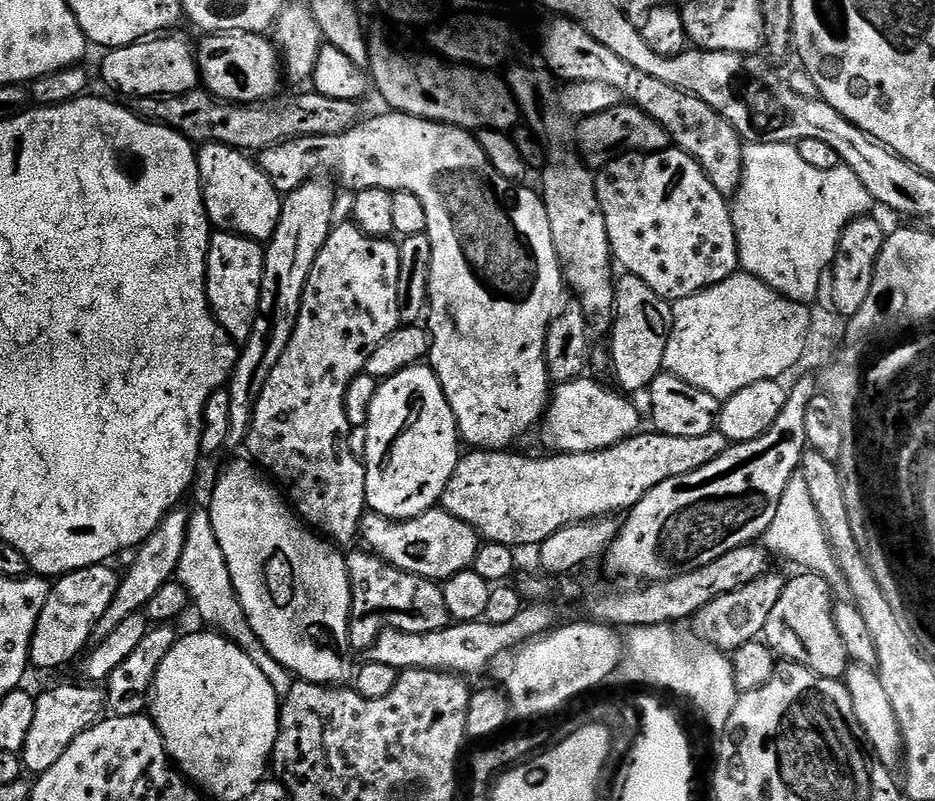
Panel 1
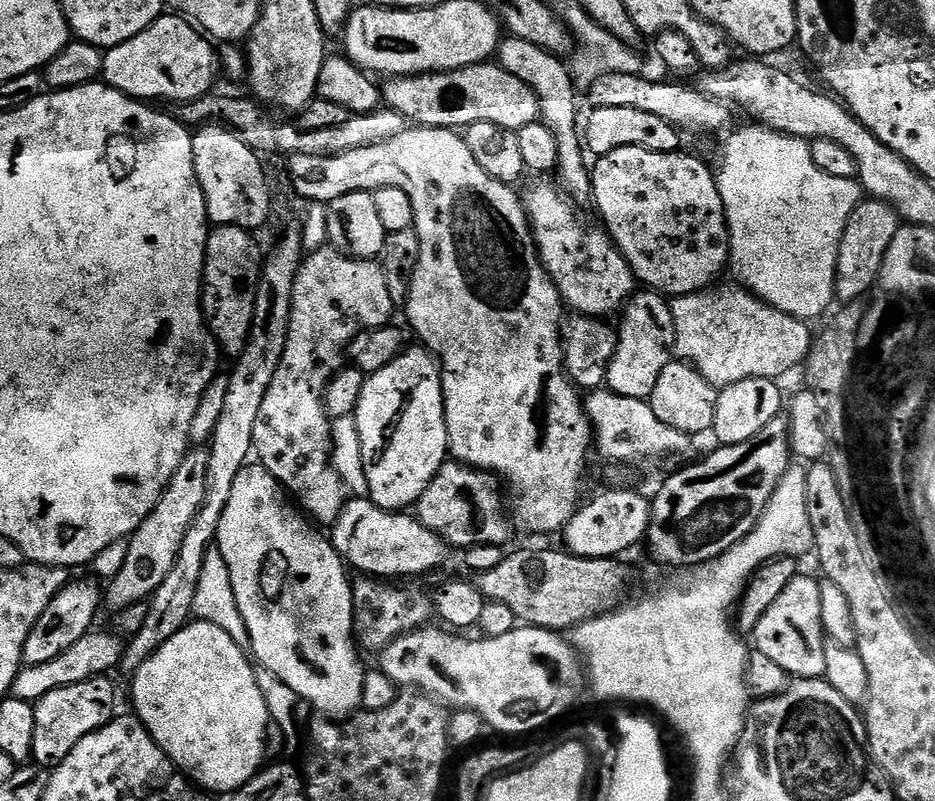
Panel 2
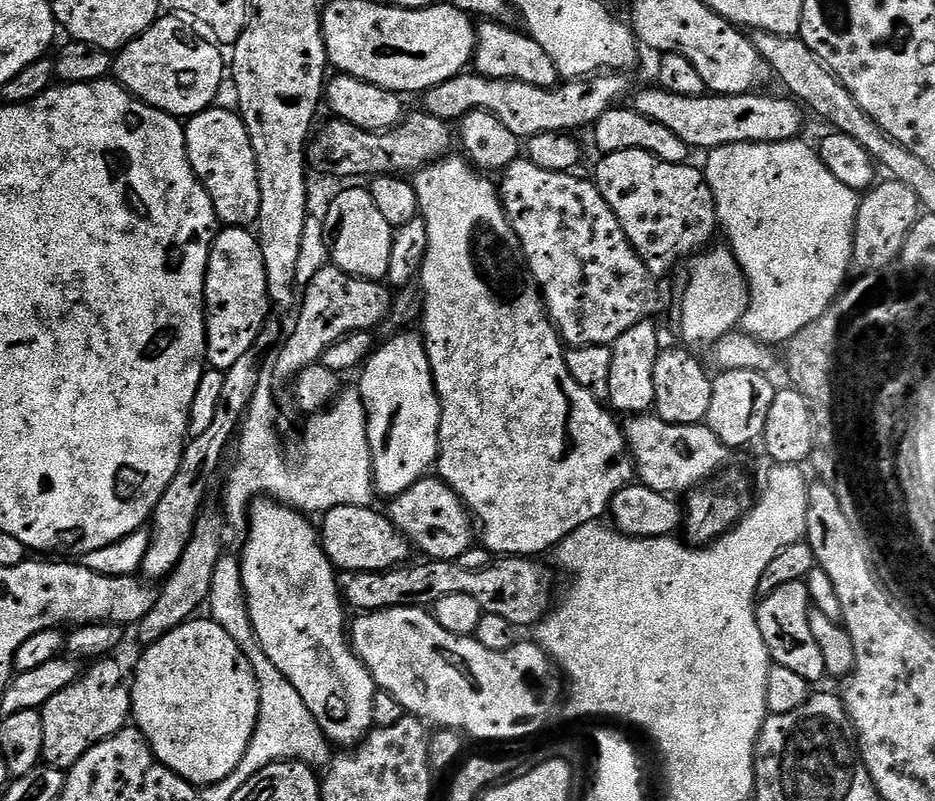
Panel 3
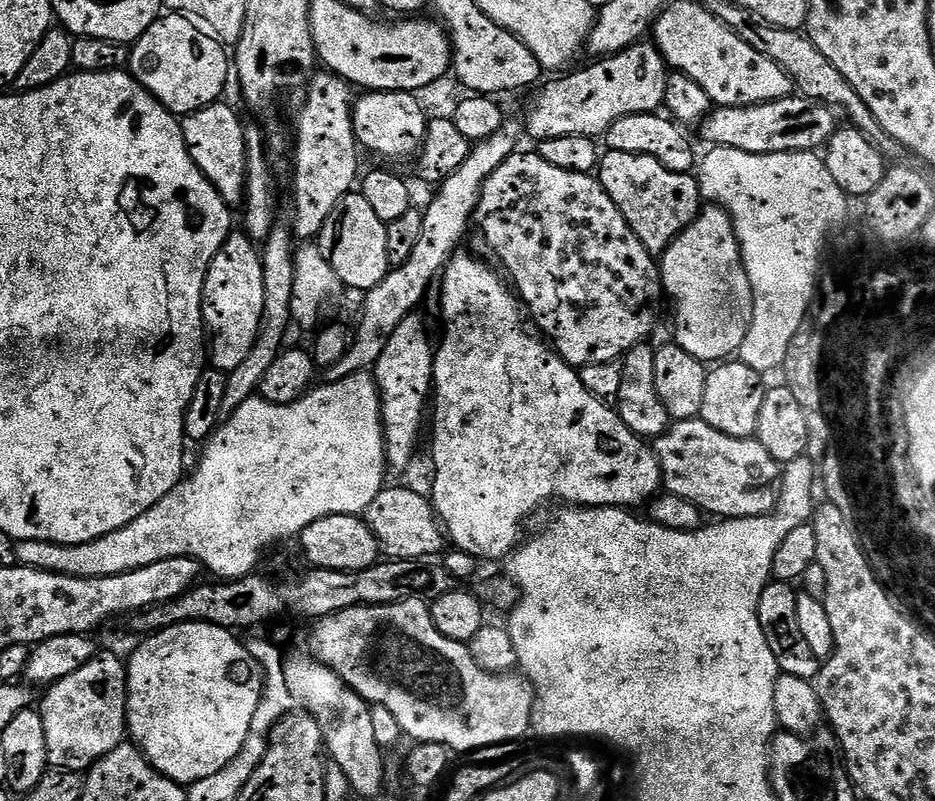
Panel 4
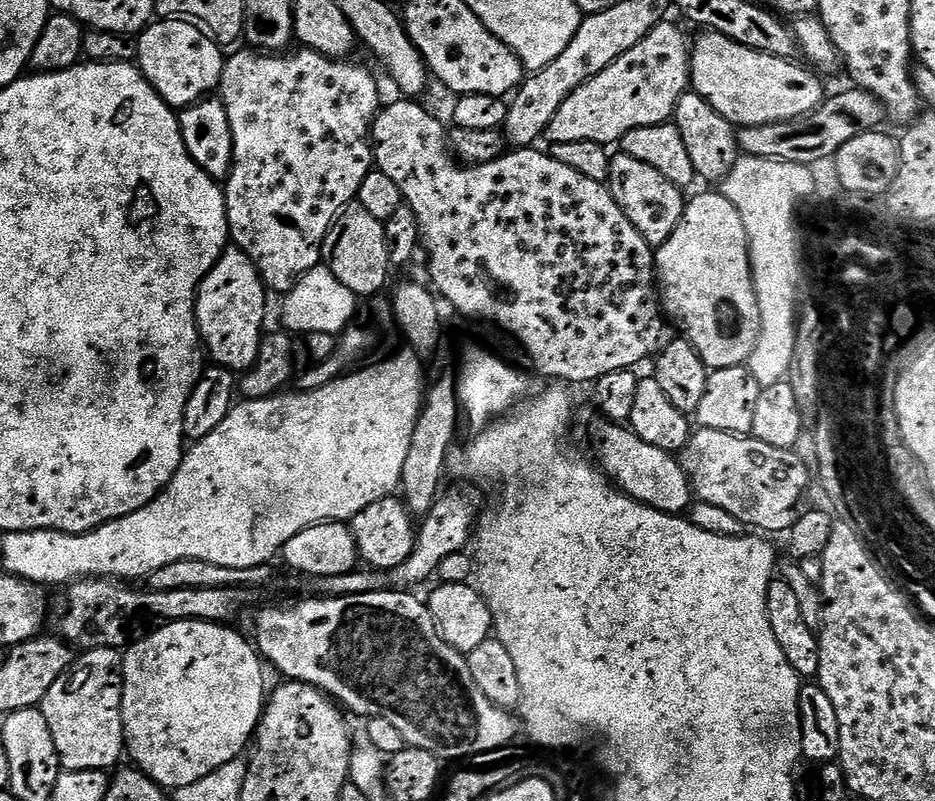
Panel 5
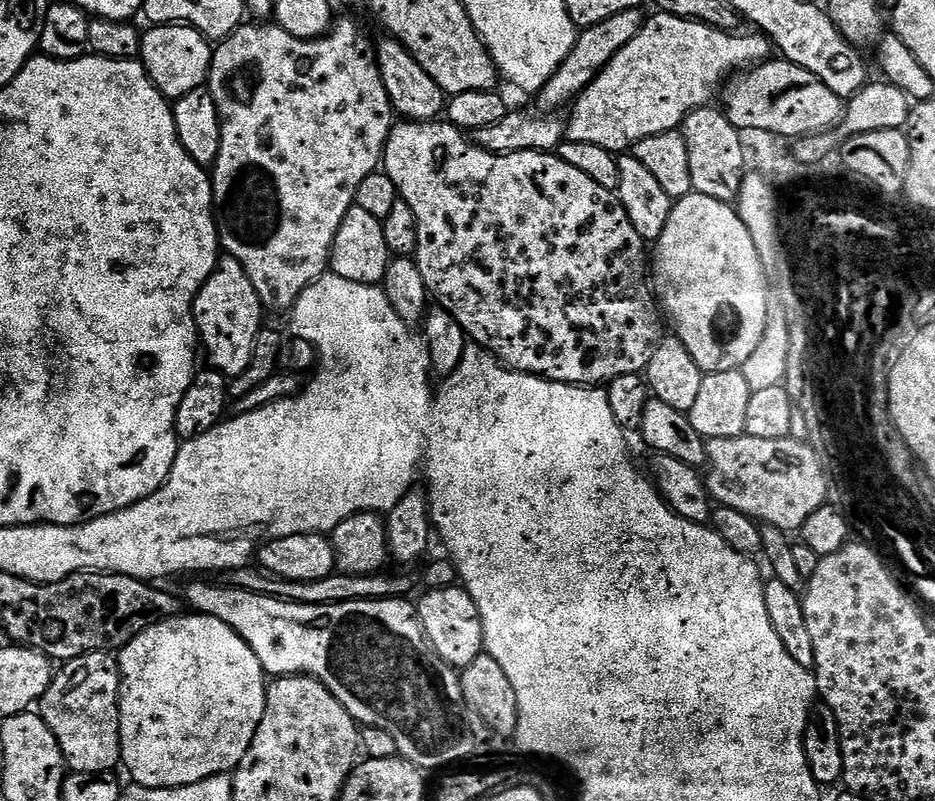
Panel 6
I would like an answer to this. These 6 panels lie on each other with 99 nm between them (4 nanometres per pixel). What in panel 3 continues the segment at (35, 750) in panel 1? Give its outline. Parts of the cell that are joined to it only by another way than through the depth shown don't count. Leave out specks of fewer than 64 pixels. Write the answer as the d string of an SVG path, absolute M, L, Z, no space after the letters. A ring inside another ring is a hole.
M116 658L97 659L92 669L85 671L70 686L66 686L40 712L42 718L42 757L49 768L73 768L98 742L118 734L132 715L132 694L129 681L124 680L124 668Z

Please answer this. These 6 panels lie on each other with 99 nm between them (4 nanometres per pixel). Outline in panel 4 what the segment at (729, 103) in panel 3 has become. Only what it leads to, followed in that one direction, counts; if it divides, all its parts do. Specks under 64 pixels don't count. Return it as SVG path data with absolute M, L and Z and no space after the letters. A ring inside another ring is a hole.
M793 94L775 100L769 104L755 104L742 108L713 107L704 117L698 131L704 135L705 145L718 148L733 148L746 150L746 154L778 154L779 152L814 152L823 149L828 140L836 132L837 113L827 104L819 104L816 100L808 100L805 96Z

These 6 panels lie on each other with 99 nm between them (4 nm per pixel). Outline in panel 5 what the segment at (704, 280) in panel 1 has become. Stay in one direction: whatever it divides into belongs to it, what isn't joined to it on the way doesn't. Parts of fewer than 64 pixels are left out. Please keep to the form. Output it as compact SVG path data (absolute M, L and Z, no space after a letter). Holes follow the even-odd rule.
M616 154L608 161L608 179L606 187L612 193L614 202L630 218L634 230L646 238L652 249L665 244L674 234L674 230L682 222L682 214L686 203L685 193L674 182L662 178L654 166L646 166L646 162L638 162L638 158L630 158L623 154Z

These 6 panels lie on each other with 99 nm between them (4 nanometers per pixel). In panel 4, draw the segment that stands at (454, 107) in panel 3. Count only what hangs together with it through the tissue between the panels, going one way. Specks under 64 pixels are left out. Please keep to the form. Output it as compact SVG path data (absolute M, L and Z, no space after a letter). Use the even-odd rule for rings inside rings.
M655 43L633 44L624 52L592 63L596 64L581 72L569 71L564 74L569 76L552 78L548 85L545 83L539 89L541 92L537 94L526 119L526 132L529 137L533 136L533 141L571 136L600 138L610 130L610 126L614 126L614 122L618 122L618 118L661 111L670 69Z

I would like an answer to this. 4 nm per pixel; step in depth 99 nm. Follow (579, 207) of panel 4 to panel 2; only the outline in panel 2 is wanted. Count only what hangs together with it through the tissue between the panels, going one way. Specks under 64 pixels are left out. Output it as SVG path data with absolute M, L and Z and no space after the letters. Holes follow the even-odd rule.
M559 187L532 188L523 193L522 199L540 260L556 284L561 301L581 316L608 318L611 312L619 313L637 291L638 281L607 231L600 226L588 228L576 213L577 205Z

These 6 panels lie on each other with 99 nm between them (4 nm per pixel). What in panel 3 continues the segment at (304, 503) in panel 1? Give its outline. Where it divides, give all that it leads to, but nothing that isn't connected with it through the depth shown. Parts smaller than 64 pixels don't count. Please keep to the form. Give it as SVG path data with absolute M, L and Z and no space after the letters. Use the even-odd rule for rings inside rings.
M335 266L318 270L318 274L314 274L314 278L303 289L296 325L276 356L277 378L288 380L287 382L295 381L299 372L312 364L319 364L320 355L334 346L334 342L352 332L372 332L379 329L391 313L393 299L393 293L383 283L351 276Z

